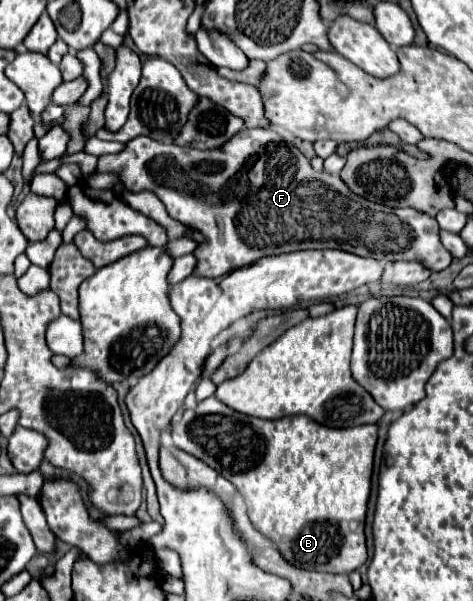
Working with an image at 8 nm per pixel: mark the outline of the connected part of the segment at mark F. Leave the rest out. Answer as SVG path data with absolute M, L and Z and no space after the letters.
M244 129L240 131L236 137L232 137L232 141L228 141L228 145L224 145L224 149L214 149L214 151L198 151L192 147L178 147L178 145L166 145L166 143L158 143L152 141L150 137L136 137L132 141L126 143L126 147L116 153L116 155L104 155L104 165L108 165L110 169L114 169L120 175L120 181L124 185L126 191L132 193L140 193L140 191L152 191L158 195L158 199L164 203L168 215L180 223L184 223L190 229L200 231L202 235L206 235L208 243L200 243L198 249L194 251L196 259L198 259L198 267L196 273L204 275L204 277L220 277L232 269L244 267L244 265L252 265L254 261L258 261L260 257L266 255L280 255L280 253L292 253L292 251L302 251L302 249L342 249L342 251L350 251L362 257L376 257L376 255L386 255L386 259L390 261L418 261L424 267L432 269L432 271L442 271L452 263L452 255L448 253L448 249L444 249L444 245L440 243L438 237L438 223L436 219L416 211L416 209L392 209L386 205L378 205L372 203L356 193L352 193L346 183L338 177L338 175L330 175L326 171L314 171L308 163L308 159L298 151L298 147L290 145L280 133L272 131L272 129Z

